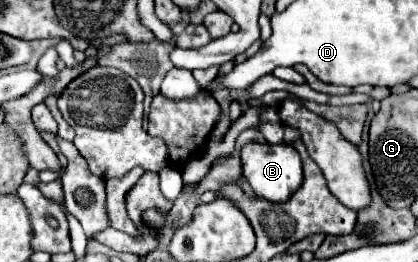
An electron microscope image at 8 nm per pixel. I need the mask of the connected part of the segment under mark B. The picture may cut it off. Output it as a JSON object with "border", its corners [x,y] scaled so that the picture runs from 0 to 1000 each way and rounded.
{"border":[[[589,550],[579,565],[579,641],[584,641],[584,679],[593,687],[608,740],[617,756],[656,771],[656,779],[675,779],[679,763],[689,763],[689,748],[699,748],[699,733],[708,733],[718,718],[718,702],[727,695],[718,595],[689,550],[660,550],[660,557]]]}

